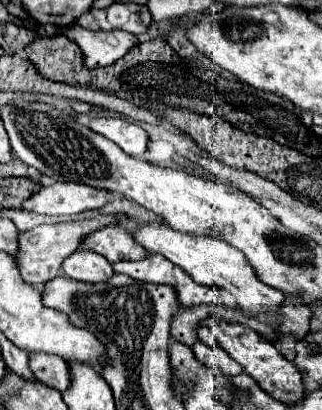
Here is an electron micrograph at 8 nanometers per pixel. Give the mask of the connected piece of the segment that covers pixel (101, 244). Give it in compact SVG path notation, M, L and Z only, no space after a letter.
M106 225L94 233L88 233L82 245L94 253L104 255L110 263L116 263L120 259L144 259L148 255L148 251L140 249L140 245L128 237L128 229L118 225Z

